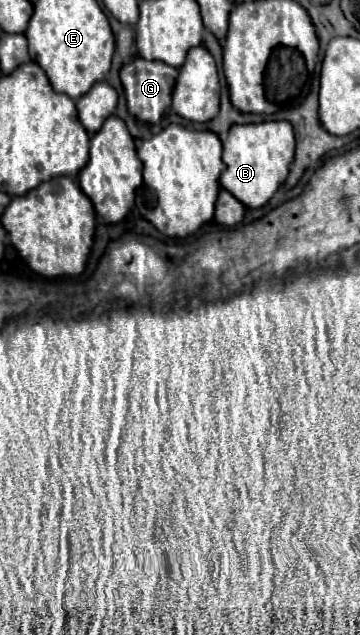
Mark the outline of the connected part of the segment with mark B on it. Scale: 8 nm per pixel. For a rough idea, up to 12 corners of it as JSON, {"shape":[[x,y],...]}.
{"shape":[[287,121],[233,125],[219,183],[263,207],[295,153]]}

